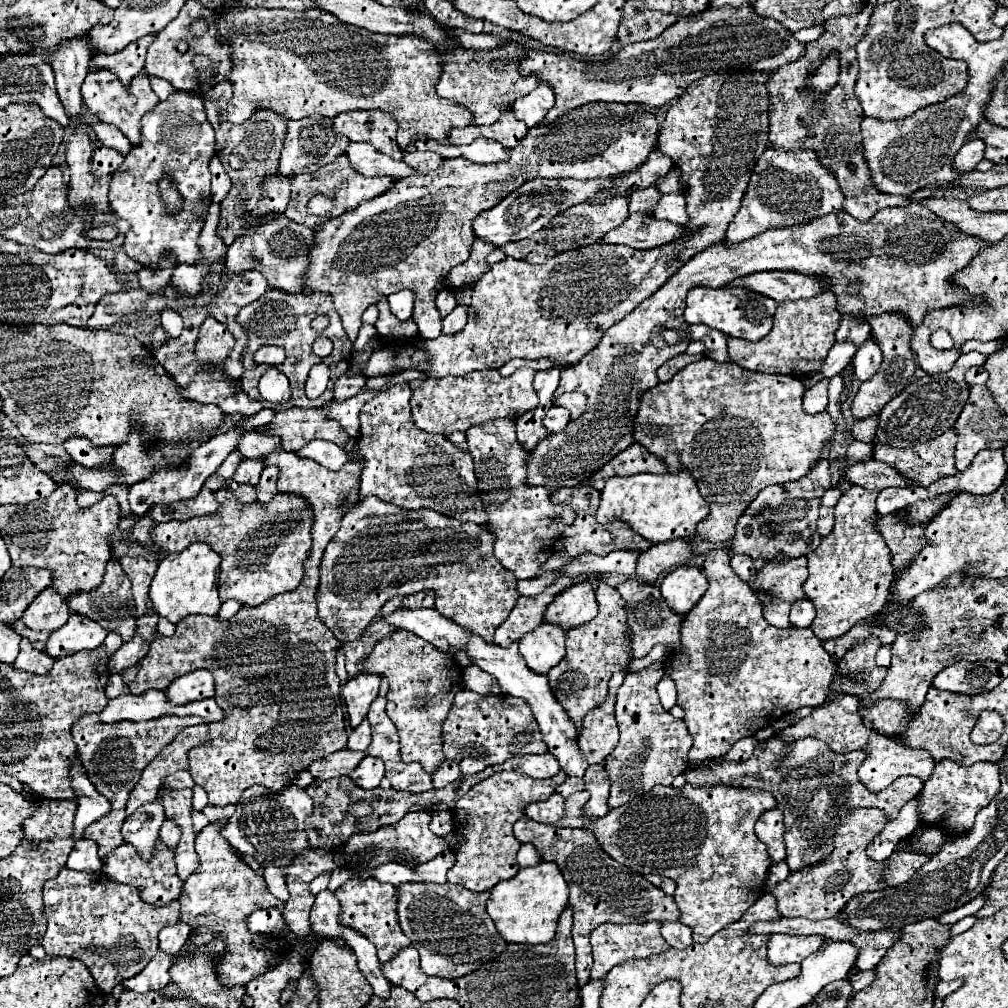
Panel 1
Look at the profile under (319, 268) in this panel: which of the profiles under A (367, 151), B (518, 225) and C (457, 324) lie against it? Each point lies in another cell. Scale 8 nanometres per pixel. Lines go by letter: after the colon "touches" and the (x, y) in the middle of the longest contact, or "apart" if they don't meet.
A: touches (405, 176)
B: touches (556, 178)
C: touches (441, 325)

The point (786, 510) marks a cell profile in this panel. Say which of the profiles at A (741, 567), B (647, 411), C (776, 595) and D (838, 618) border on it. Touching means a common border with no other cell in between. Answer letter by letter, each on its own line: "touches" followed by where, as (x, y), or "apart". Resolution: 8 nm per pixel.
A: touches (748, 556)
B: touches (742, 514)
C: touches (779, 558)
D: touches (831, 528)

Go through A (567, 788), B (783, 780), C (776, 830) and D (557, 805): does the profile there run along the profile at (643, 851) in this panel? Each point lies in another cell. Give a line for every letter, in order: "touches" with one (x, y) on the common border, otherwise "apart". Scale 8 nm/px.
A: touches (574, 793)
B: touches (736, 786)
C: touches (759, 838)
D: touches (563, 812)

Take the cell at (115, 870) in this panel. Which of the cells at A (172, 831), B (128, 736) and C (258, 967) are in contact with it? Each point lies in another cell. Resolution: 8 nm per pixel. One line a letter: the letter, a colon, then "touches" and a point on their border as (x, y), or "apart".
A: touches (166, 845)
B: touches (113, 850)
C: touches (181, 890)

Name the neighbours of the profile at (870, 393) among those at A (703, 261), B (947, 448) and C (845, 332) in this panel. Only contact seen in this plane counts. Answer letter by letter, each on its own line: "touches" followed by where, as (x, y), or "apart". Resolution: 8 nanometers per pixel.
A: touches (894, 313)
B: apart
C: touches (869, 325)

